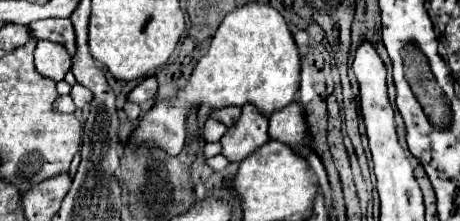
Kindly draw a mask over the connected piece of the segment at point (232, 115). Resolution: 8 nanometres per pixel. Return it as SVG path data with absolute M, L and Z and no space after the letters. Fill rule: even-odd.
M224 107L224 109L220 109L220 113L212 113L212 117L224 121L224 125L230 127L230 125L234 125L238 121L240 113L242 113L240 107Z

